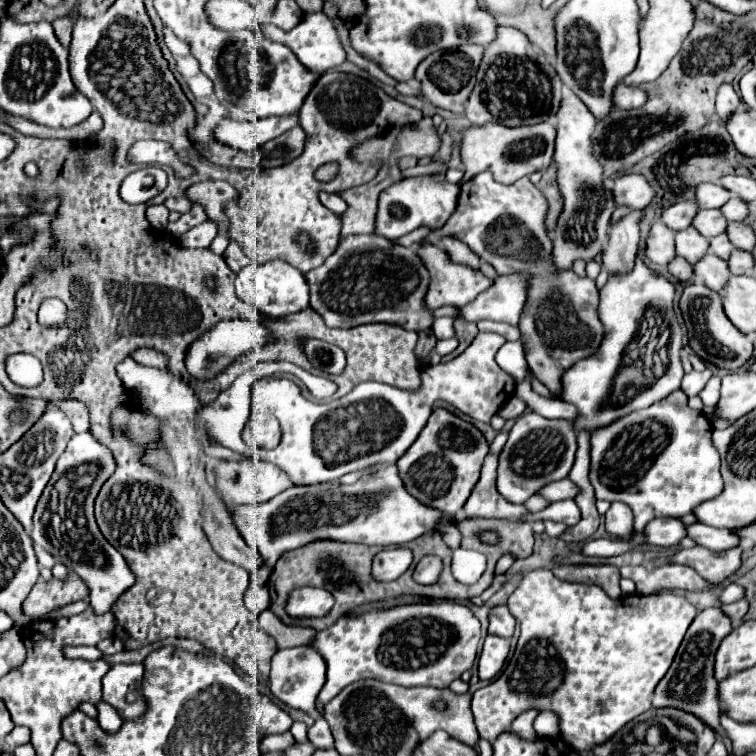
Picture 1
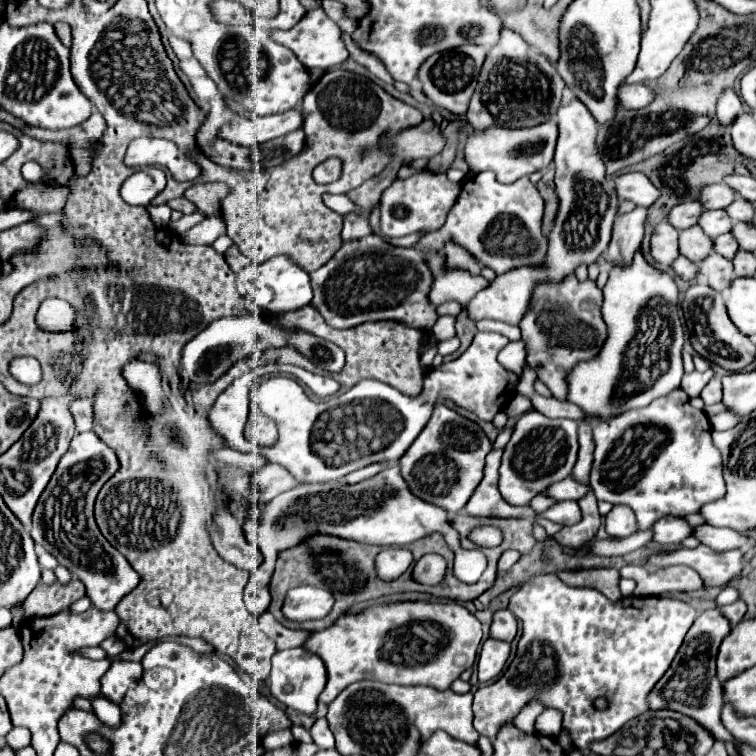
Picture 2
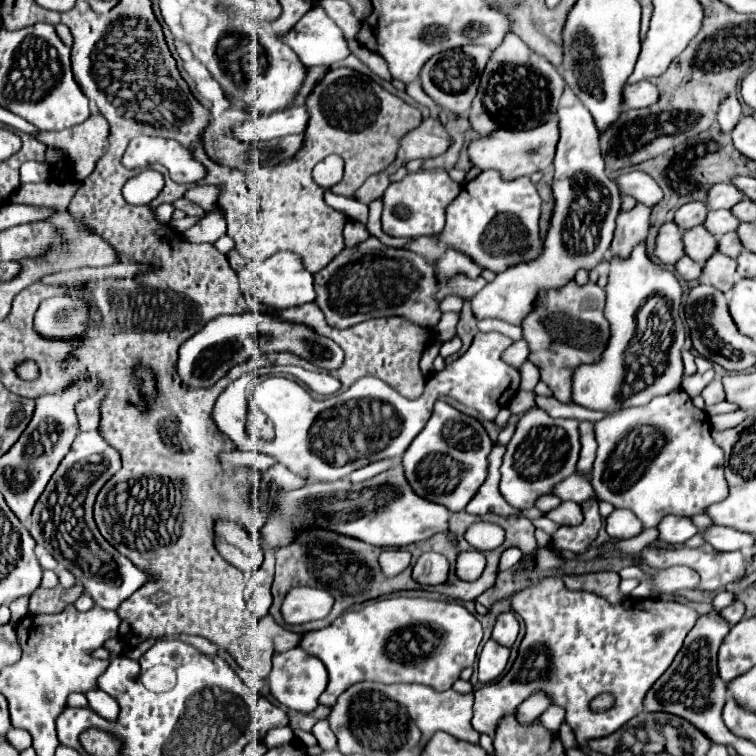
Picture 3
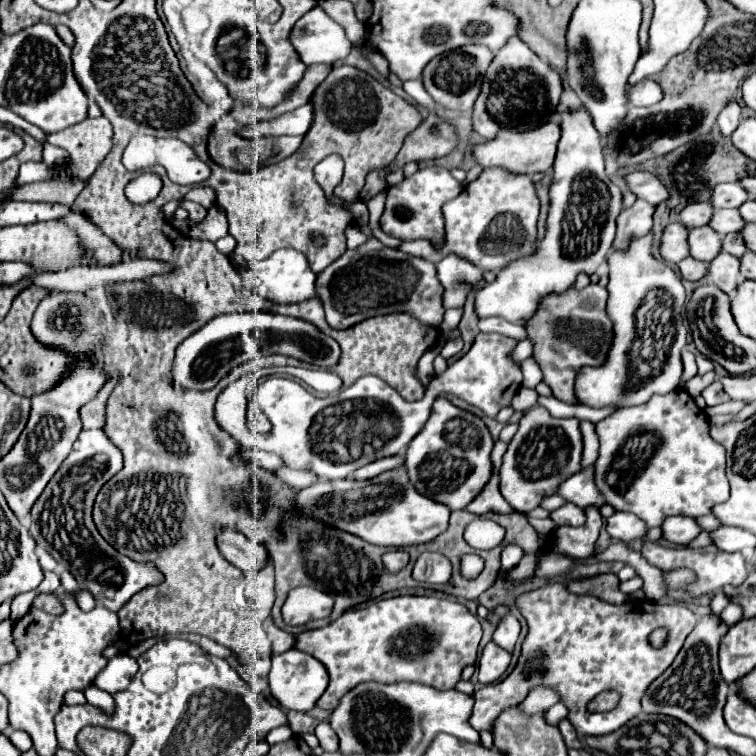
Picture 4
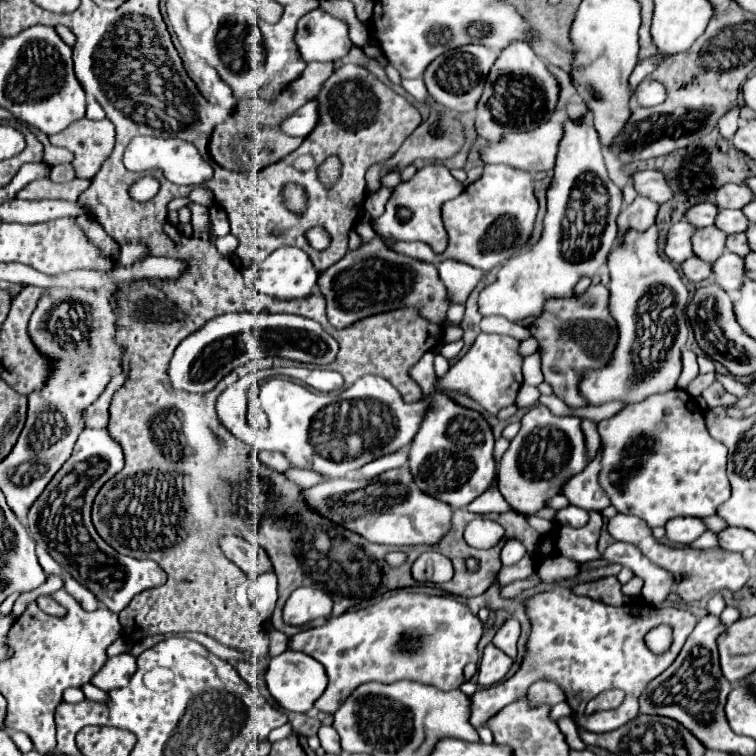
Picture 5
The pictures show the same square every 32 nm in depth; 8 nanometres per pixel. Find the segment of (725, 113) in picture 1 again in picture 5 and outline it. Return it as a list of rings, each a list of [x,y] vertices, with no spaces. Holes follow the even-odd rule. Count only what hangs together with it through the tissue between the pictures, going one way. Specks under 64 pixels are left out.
[[[738,110],[728,112],[728,116],[724,116],[724,120],[720,120],[720,136],[726,140],[732,140],[736,128],[738,128]]]

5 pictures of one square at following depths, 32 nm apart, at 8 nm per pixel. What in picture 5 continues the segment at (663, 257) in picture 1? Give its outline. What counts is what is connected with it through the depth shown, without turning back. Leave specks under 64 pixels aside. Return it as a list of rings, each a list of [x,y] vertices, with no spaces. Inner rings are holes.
[[[678,222],[678,224],[672,224],[670,232],[668,232],[668,238],[666,238],[666,256],[674,262],[674,264],[682,264],[684,260],[692,258],[694,256],[694,250],[692,250],[692,234],[694,234],[694,226],[690,222]]]

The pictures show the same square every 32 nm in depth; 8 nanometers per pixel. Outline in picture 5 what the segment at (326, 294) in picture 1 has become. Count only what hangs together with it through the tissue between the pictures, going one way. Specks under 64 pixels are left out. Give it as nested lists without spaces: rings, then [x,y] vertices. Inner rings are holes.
[[[374,238],[358,250],[350,250],[340,262],[332,264],[320,274],[318,288],[328,302],[328,320],[334,328],[344,328],[364,316],[396,310],[406,304],[418,306],[426,320],[444,324],[450,308],[448,290],[442,284],[436,266],[396,254],[388,250],[380,238]]]

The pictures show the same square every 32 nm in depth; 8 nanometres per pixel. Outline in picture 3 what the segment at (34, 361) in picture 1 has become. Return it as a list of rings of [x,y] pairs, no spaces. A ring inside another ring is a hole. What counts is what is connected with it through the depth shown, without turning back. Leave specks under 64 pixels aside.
[[[34,361],[22,362],[16,367],[16,373],[20,378],[32,381],[39,375],[38,366]]]

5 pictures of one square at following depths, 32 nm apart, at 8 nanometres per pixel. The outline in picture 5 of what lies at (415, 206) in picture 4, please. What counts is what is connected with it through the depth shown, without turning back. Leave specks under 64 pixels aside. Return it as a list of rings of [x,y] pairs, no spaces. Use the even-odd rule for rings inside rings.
[[[426,164],[412,176],[410,182],[398,184],[386,204],[386,210],[380,218],[372,220],[376,234],[390,240],[420,240],[426,242],[434,252],[444,252],[448,246],[448,234],[444,230],[440,208],[446,200],[456,198],[464,186],[452,178],[450,170],[442,164]]]

